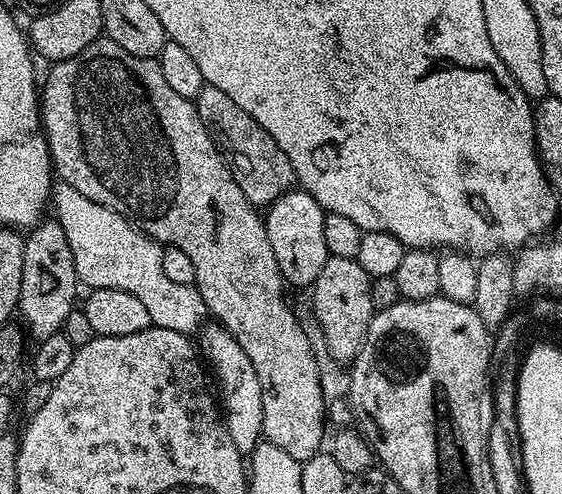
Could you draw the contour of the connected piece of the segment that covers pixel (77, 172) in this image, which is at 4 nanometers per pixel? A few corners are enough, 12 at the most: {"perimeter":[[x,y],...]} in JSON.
{"perimeter":[[158,59],[54,61],[58,179],[189,254],[263,436],[324,447],[264,217]]}

